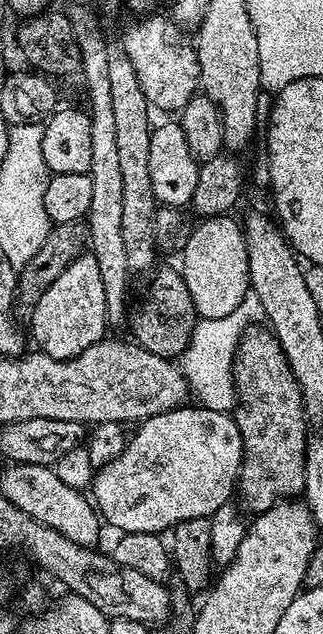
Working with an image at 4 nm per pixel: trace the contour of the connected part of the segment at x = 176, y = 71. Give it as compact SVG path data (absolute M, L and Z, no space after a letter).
M154 17L150 21L140 19L137 25L128 25L124 29L122 46L124 53L129 57L133 69L137 73L140 89L145 93L149 106L153 110L165 109L168 115L179 114L190 103L190 99L197 96L200 89L200 68L198 67L198 55L195 44L186 42L180 38L181 30L176 28L166 17Z

